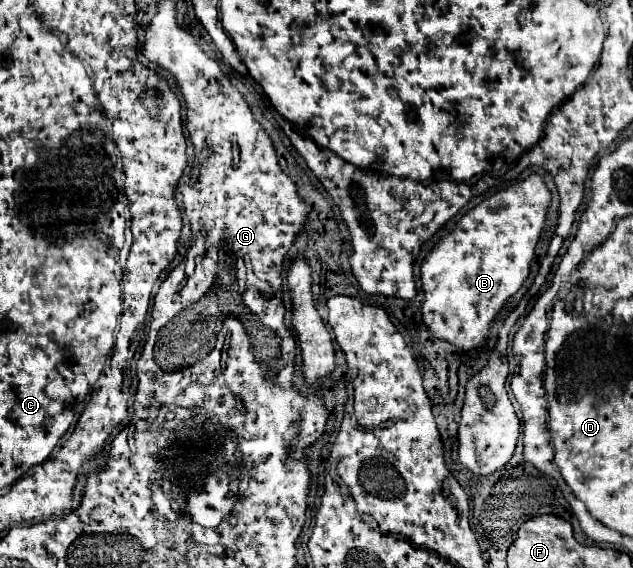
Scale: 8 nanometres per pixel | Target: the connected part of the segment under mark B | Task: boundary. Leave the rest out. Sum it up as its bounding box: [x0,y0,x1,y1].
[420,174,550,350]

